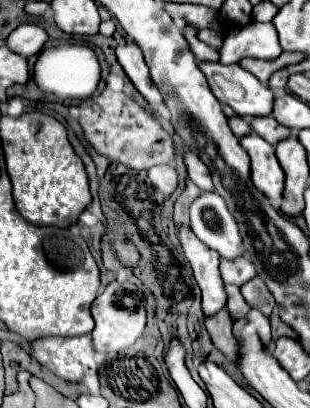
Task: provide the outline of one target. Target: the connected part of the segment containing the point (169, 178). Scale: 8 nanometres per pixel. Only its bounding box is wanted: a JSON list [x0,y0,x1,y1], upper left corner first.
[147,166,177,194]

